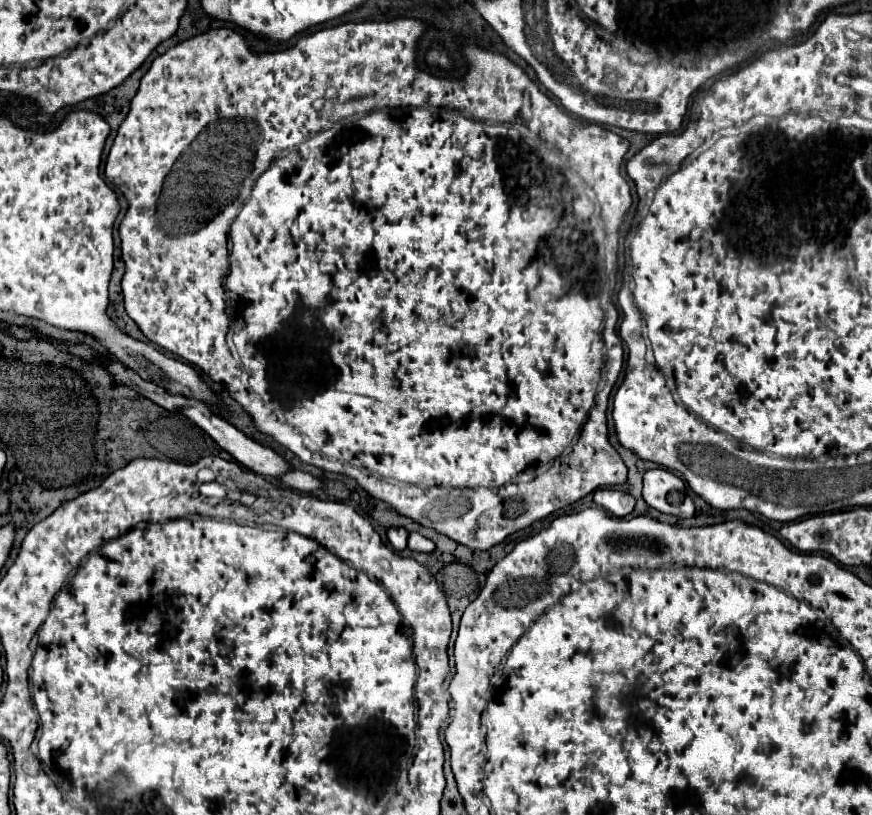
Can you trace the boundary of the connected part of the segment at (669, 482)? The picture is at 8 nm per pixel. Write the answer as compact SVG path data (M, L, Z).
M648 469L644 473L644 501L662 511L688 519L694 515L694 503L688 485L668 469Z

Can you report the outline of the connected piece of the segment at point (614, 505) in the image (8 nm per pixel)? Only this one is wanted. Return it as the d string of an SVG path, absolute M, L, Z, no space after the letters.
M598 489L594 493L594 503L614 517L626 517L634 509L634 497L616 489Z

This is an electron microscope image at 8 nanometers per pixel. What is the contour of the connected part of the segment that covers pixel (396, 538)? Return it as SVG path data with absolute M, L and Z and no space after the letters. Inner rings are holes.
M392 527L392 529L388 529L388 541L390 541L390 545L394 547L394 549L398 549L398 551L402 551L402 549L406 549L406 539L408 539L408 531L406 529L402 529L402 527Z

